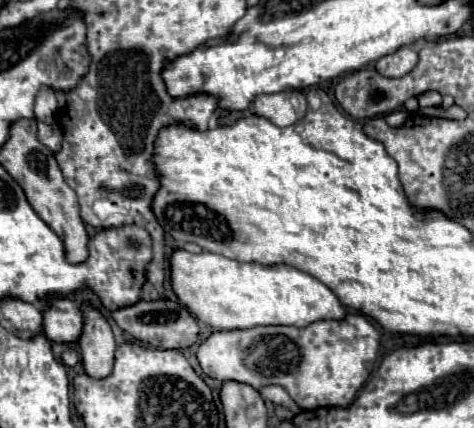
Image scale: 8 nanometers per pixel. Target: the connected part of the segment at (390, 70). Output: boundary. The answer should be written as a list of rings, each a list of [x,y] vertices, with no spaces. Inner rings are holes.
[[[402,46],[400,50],[386,54],[384,58],[380,58],[376,62],[376,70],[388,78],[400,78],[404,74],[408,74],[418,62],[418,54],[414,48],[410,46]]]

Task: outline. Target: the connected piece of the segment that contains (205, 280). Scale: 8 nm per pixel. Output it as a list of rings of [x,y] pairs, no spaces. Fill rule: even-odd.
[[[174,248],[170,256],[170,282],[178,300],[202,322],[210,324],[216,330],[234,330],[248,326],[268,326],[268,324],[286,324],[286,326],[308,326],[320,318],[344,318],[346,310],[320,280],[310,274],[288,268],[286,264],[264,266],[258,262],[236,262],[214,252],[190,254],[184,248]]]

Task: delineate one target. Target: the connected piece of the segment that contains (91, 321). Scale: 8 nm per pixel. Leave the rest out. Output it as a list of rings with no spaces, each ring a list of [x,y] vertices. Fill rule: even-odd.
[[[84,302],[80,310],[84,316],[84,324],[78,344],[84,370],[92,374],[92,378],[106,378],[112,372],[112,358],[116,350],[110,322],[90,302]]]

